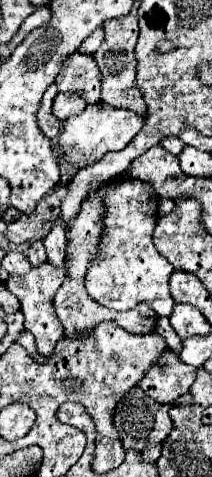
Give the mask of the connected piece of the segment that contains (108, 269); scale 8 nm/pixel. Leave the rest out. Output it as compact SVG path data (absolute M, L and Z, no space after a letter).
M120 177L112 183L106 183L96 191L88 193L88 197L102 199L106 215L102 219L104 229L100 233L98 255L86 271L84 287L88 295L104 307L126 311L138 303L146 303L156 311L156 315L168 317L174 307L174 299L170 295L168 285L174 267L156 251L152 243L160 197L150 187L150 183L140 183L128 177Z

